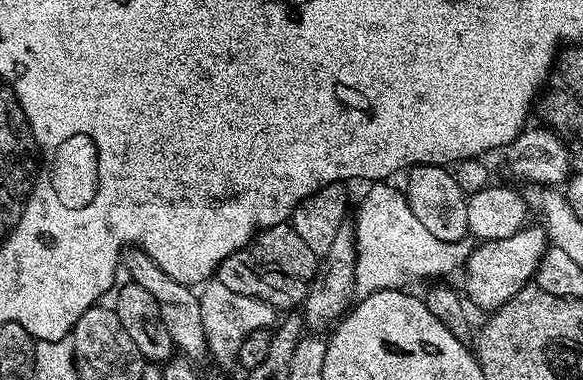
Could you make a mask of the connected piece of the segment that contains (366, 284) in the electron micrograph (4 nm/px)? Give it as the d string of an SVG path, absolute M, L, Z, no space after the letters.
M375 184L363 198L355 214L355 288L366 296L378 290L406 287L410 278L437 280L441 274L462 271L473 246L470 241L446 242L437 240L409 208L407 195L402 189L394 190L391 184Z

